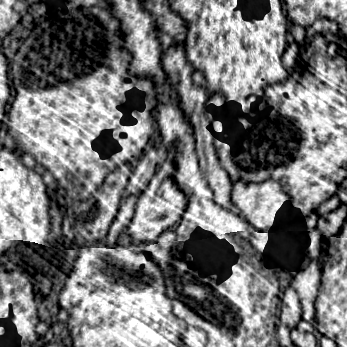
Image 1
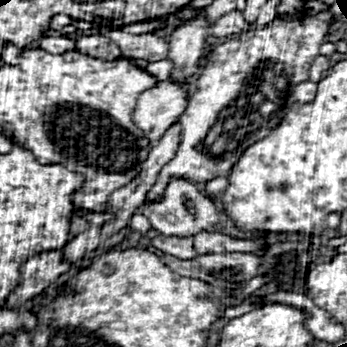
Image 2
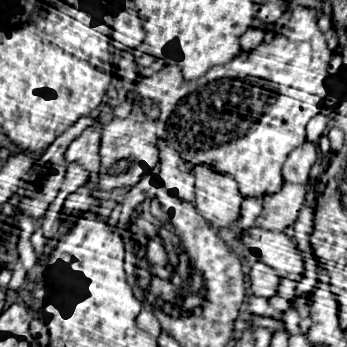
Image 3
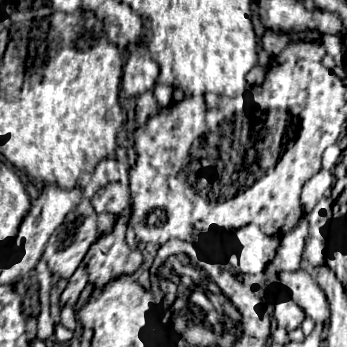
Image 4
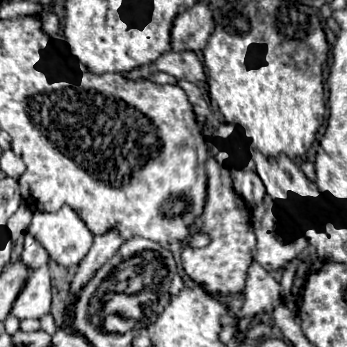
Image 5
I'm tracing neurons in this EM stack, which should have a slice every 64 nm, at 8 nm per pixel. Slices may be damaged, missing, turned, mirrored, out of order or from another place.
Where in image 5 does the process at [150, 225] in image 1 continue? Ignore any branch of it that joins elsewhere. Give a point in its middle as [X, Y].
[119, 148]

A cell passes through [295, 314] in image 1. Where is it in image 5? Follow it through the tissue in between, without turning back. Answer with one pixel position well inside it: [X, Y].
[36, 299]

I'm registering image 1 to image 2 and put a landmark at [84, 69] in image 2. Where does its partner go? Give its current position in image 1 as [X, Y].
[338, 166]

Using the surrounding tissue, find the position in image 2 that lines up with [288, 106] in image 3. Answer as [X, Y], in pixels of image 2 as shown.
[48, 79]

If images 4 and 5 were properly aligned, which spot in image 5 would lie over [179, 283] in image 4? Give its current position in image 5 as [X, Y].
[146, 273]

